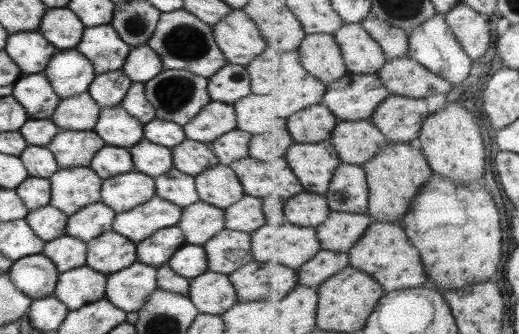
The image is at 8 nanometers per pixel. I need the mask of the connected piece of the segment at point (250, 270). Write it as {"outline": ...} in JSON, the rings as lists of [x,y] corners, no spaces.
{"outline":[[[258,262],[244,264],[236,272],[227,275],[232,283],[238,302],[252,302],[252,300],[265,300],[266,272]]]}

